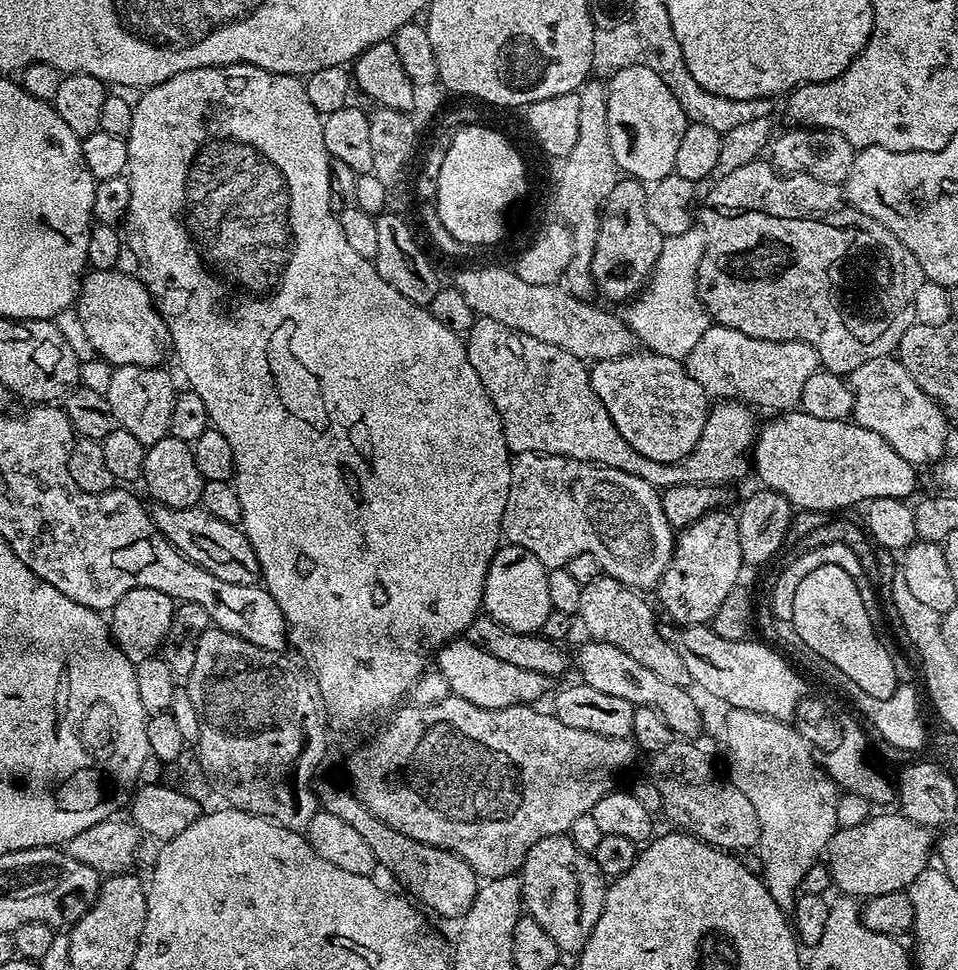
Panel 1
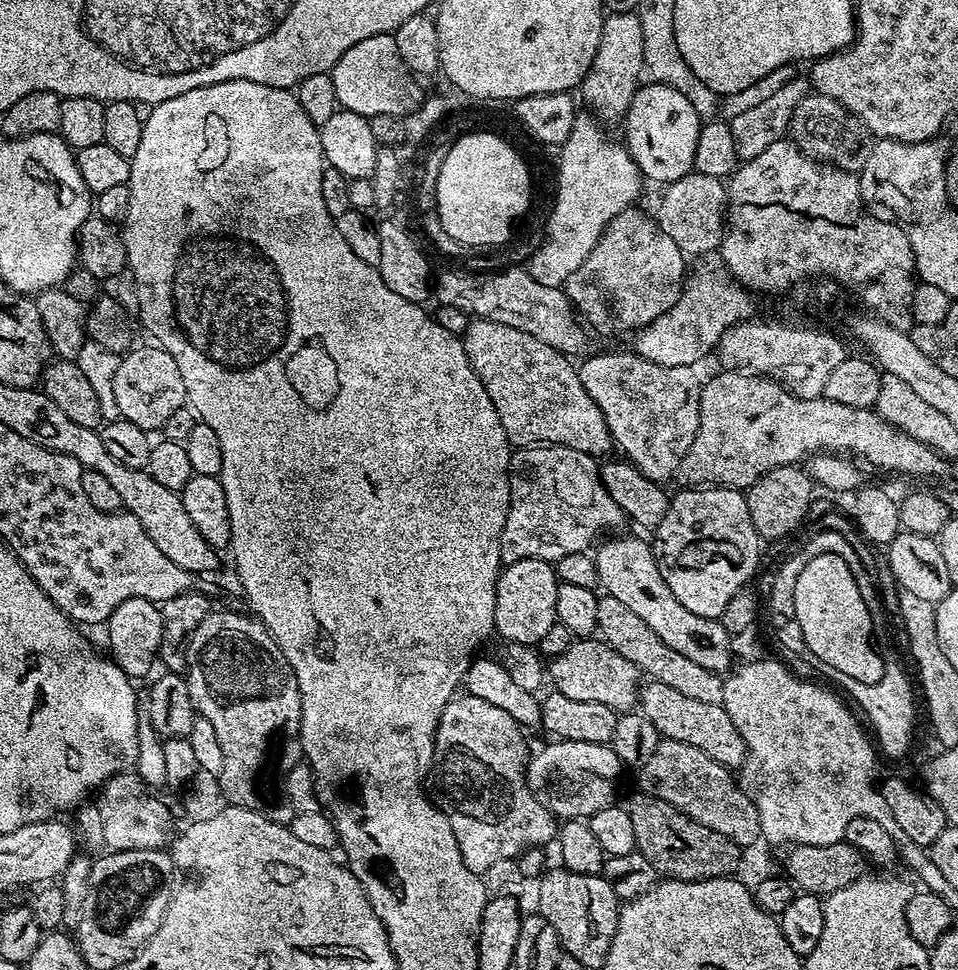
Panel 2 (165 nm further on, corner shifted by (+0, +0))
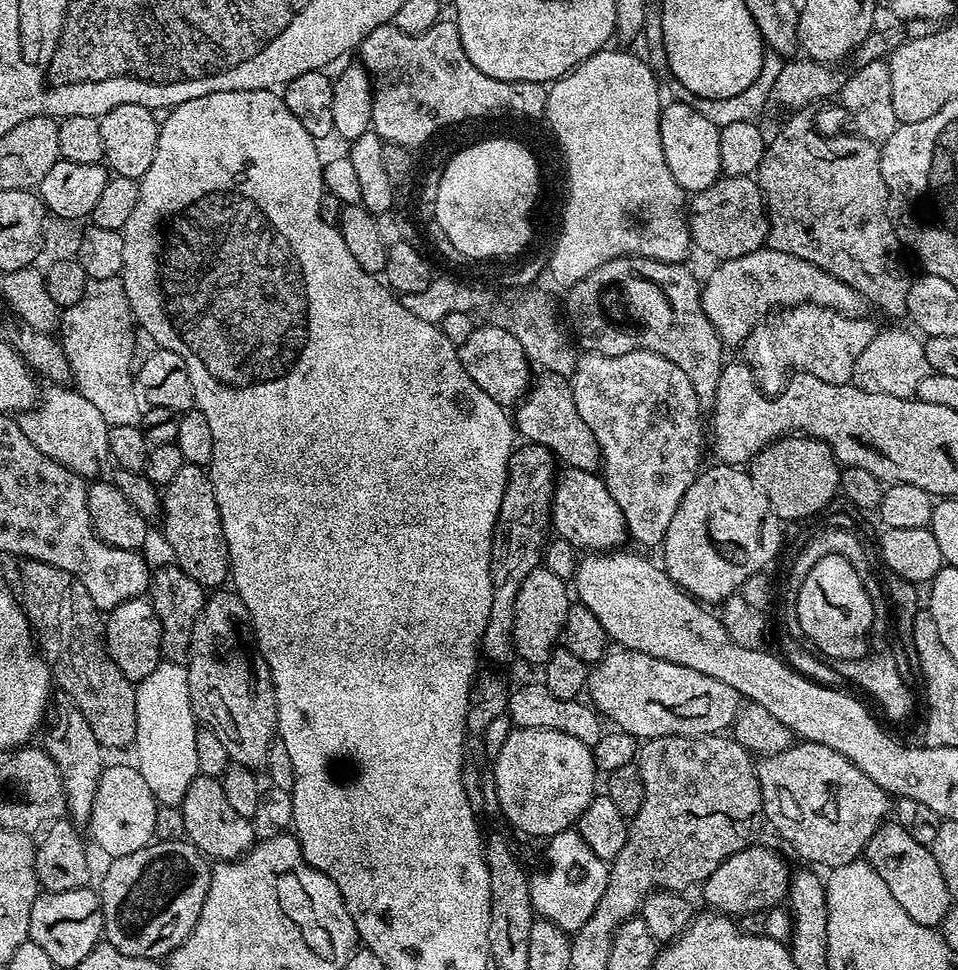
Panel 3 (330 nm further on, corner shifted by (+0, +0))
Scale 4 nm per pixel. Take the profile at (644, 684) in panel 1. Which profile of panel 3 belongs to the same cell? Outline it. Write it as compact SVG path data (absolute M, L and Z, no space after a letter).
M800 742L773 756L761 756L755 763L756 777L762 790L765 821L776 827L777 834L802 859L812 864L821 864L824 870L846 866L861 859L872 835L889 819L888 793L883 792L873 780L866 778L866 774L838 750L830 750L830 746Z

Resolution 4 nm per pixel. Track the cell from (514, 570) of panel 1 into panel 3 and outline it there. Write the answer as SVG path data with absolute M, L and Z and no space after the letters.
M543 566L526 574L526 582L522 582L514 602L512 638L515 655L521 656L528 664L544 665L561 639L569 607L570 588L562 578L550 574L550 570L546 570Z

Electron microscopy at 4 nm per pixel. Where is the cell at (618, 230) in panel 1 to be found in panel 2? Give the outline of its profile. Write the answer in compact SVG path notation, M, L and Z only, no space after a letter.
M633 206L614 217L594 250L590 250L590 258L564 283L569 302L593 333L601 332L604 336L635 333L670 311L686 287L684 253L674 246L674 241L662 232L649 213L647 216L638 209Z

